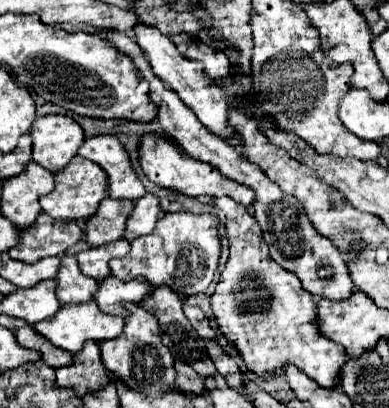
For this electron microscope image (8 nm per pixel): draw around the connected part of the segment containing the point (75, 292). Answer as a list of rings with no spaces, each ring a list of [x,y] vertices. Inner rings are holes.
[[[67,254],[61,258],[61,268],[57,274],[57,298],[61,304],[91,302],[97,288],[97,280],[81,274],[75,256]]]

